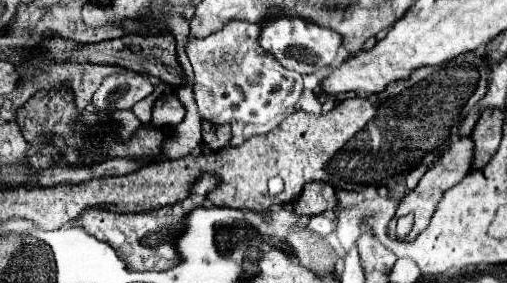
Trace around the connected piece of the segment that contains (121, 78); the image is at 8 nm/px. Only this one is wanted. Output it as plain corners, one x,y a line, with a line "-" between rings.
123,71
105,77
101,87
93,93
91,103
99,111
123,111
131,109
137,101
151,93
153,85
145,75
131,75

